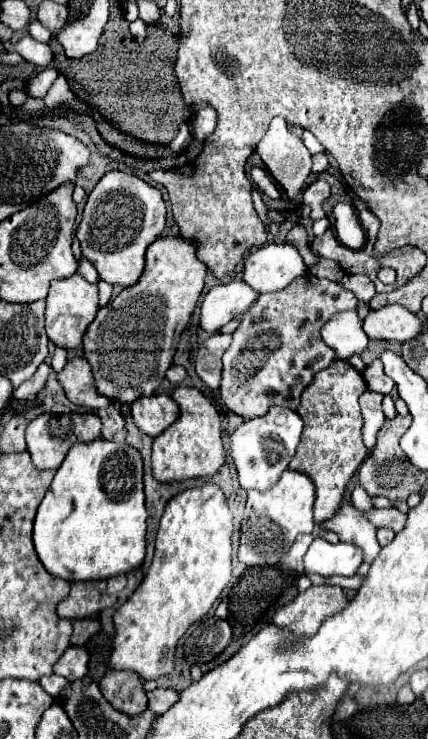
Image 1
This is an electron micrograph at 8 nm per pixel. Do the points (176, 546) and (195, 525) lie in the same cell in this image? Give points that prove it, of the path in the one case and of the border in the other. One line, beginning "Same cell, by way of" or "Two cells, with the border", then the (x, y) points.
Same cell, by way of (178, 540)

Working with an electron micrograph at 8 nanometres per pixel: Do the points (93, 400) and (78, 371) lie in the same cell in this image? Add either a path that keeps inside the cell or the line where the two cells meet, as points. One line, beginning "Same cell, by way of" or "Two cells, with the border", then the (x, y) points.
Same cell, by way of (82, 387)

